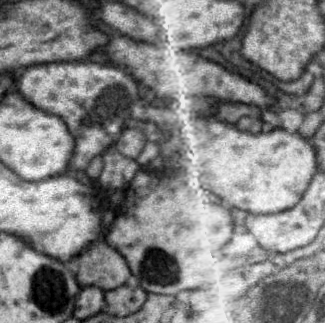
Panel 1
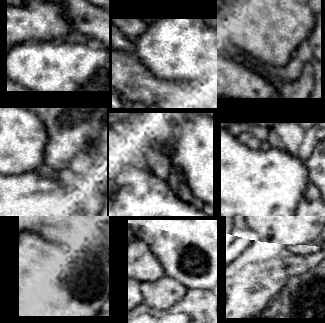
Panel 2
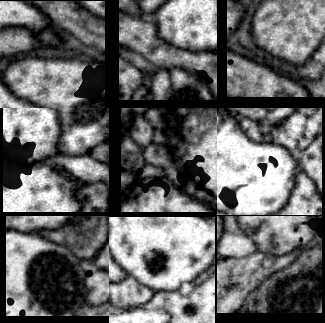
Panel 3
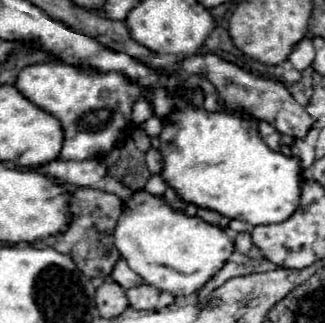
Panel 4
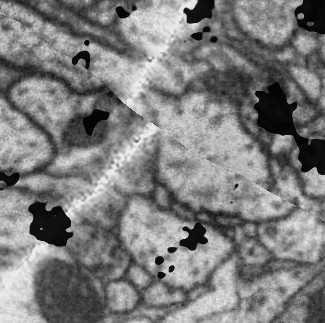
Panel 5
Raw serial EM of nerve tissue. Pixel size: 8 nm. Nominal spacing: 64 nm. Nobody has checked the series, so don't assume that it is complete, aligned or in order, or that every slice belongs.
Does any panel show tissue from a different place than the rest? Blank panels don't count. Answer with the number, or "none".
none

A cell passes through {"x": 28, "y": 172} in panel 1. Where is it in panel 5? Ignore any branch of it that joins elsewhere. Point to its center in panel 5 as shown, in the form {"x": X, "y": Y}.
{"x": 9, "y": 141}

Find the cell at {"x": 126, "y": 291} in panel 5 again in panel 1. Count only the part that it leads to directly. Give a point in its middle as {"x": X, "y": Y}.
{"x": 91, "y": 301}

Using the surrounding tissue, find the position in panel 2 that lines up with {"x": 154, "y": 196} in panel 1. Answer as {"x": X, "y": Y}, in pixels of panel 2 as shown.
{"x": 142, "y": 187}

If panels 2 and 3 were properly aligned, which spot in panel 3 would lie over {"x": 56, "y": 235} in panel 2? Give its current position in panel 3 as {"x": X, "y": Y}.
{"x": 34, "y": 226}

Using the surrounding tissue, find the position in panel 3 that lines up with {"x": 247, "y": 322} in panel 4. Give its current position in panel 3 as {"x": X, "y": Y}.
{"x": 231, "y": 307}

